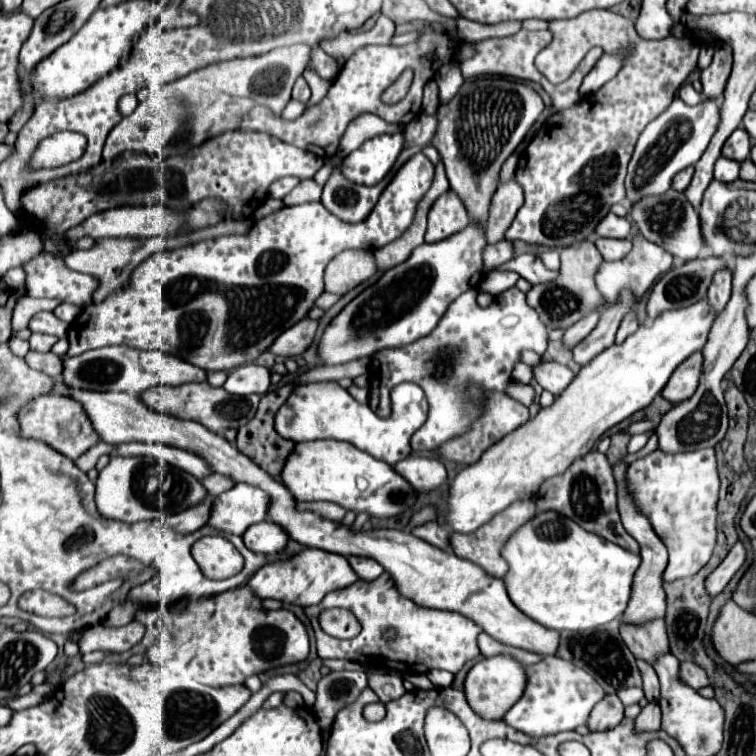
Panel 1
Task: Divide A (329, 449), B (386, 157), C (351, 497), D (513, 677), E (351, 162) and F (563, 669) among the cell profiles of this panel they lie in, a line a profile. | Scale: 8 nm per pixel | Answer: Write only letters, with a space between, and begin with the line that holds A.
A C
B E
D
F

